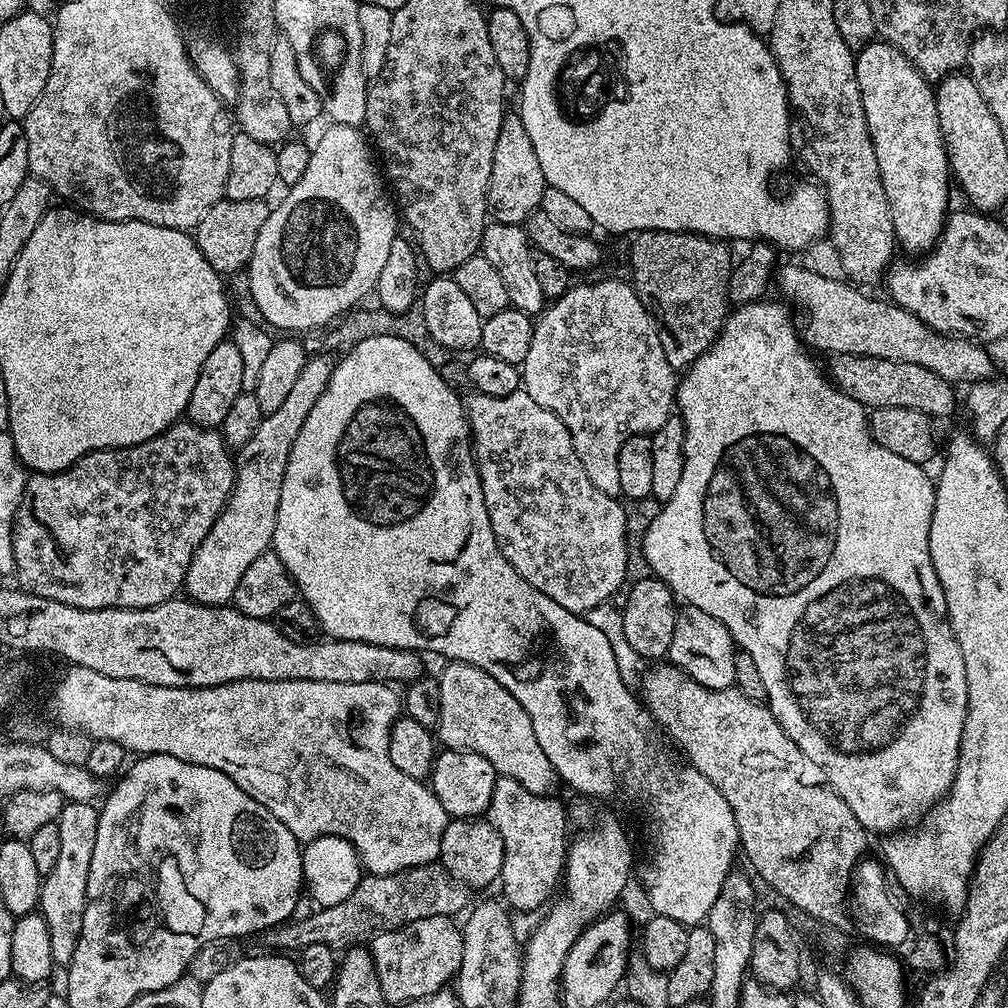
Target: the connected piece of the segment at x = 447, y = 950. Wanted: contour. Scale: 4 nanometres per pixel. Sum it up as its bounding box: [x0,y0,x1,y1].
[370,916,464,1006]

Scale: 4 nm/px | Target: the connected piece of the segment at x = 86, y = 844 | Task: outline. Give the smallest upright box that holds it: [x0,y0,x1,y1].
[38,803,99,966]

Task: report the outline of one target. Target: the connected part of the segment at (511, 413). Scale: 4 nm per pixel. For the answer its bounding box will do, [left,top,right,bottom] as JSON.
[466,391,628,614]

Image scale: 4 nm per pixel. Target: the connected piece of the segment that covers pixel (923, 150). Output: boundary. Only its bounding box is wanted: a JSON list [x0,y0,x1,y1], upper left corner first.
[855,38,950,254]

